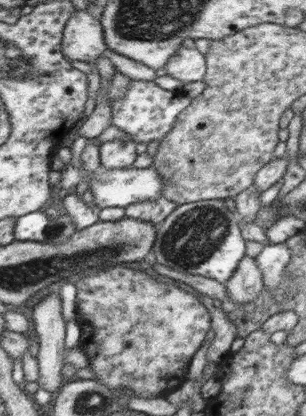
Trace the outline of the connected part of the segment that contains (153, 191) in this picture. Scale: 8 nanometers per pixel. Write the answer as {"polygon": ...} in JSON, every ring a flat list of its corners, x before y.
{"polygon":[[69,165,65,167,62,175,67,185,87,181,89,183,88,189,91,189,91,195,93,195,92,203,95,203,99,209,107,207,123,207,125,209,128,205,135,204,135,202,155,200,155,198,163,196,163,181,161,181,158,171,152,166,143,169,107,169,102,167,95,171,87,171]]}

